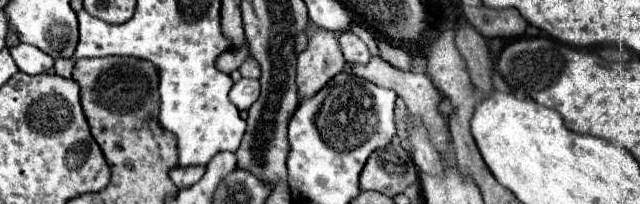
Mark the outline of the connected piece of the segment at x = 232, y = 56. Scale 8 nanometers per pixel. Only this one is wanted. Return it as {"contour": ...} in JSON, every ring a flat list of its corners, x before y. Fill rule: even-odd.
{"contour":[[243,44,243,46,239,46,239,48,231,48,231,50,227,50,225,54,221,54,221,58,217,60,217,68,223,70,223,72,227,72,227,74,231,74,231,72,237,70,237,68,241,66,241,62,245,62,249,56,251,56,251,52,249,52,249,46,247,46,247,44]]}

